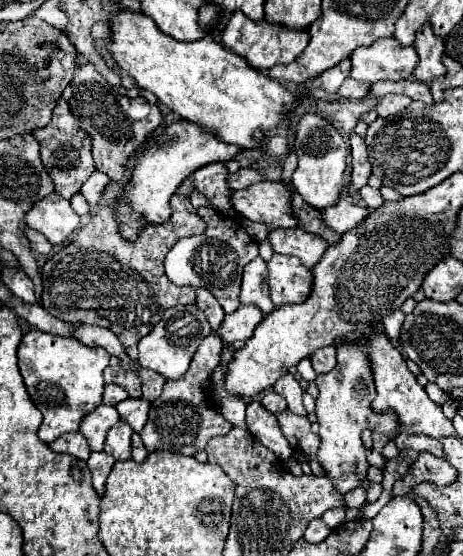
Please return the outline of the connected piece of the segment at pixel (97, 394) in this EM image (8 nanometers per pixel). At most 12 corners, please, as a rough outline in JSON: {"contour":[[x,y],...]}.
{"contour":[[24,334],[18,366],[50,444],[102,404],[110,354]]}

